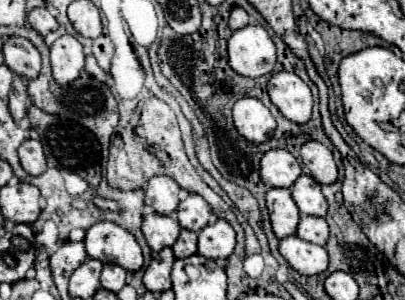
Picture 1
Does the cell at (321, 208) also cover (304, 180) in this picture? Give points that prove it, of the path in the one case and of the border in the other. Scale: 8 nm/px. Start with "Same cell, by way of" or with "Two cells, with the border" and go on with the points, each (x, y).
Same cell, by way of (308, 192)

